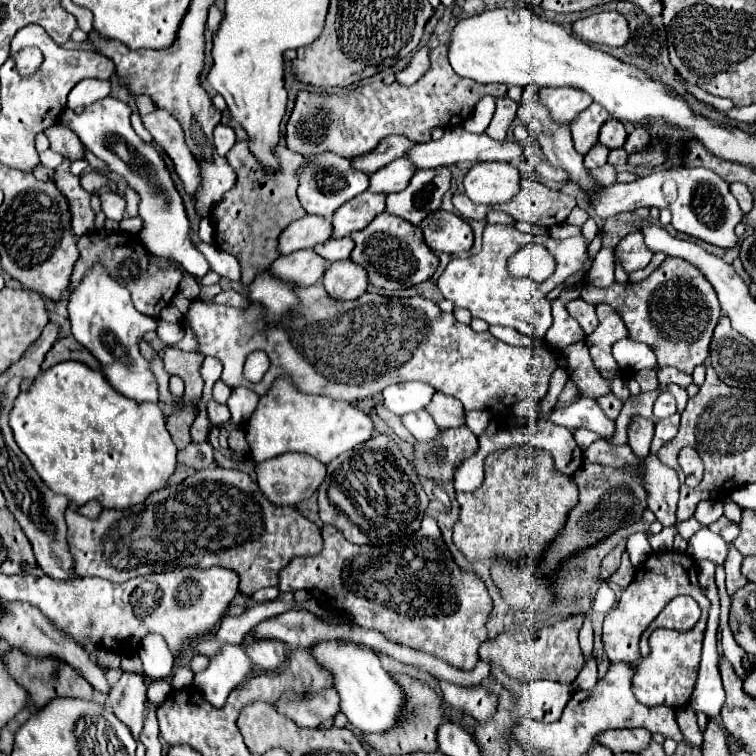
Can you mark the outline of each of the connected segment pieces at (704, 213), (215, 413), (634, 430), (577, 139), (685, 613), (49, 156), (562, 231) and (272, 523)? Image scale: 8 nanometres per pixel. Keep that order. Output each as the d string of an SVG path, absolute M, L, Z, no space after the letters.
M672 167L666 171L654 171L652 175L636 179L632 183L604 185L604 189L606 191L600 193L600 197L596 197L596 201L590 201L592 209L602 219L632 211L634 207L670 209L672 211L672 227L678 233L686 233L694 239L706 241L710 245L722 247L722 249L732 249L738 243L734 229L742 221L744 213L740 211L738 201L730 193L728 183L710 169Z
M211 399L206 406L206 411L211 424L215 427L220 427L224 423L230 421L230 411L226 405L220 405L215 400Z
M640 416L632 418L632 423L628 427L628 445L640 459L649 454L653 434L654 423L650 419Z
M592 103L588 109L584 109L584 113L580 113L580 117L576 117L576 121L572 121L570 129L572 129L574 147L578 153L586 155L588 149L594 143L598 143L600 127L604 125L604 121L608 117L610 117L610 113L606 109L602 109L602 105Z
M676 597L676 599L672 599L664 607L664 611L654 619L654 623L644 631L644 635L640 639L640 653L642 655L650 653L648 637L652 635L654 629L658 629L658 627L692 629L692 625L696 625L698 619L700 619L700 607L696 605L696 601L692 597Z
M47 149L46 151L39 154L41 163L50 169L50 167L54 170L60 163L63 161L63 156L52 151L51 149Z
M567 223L554 225L548 228L548 235L554 239L565 239L581 234L581 228Z
M210 467L192 473L180 485L164 487L148 497L140 505L128 509L104 509L98 519L88 519L74 509L66 509L68 523L68 543L76 561L76 573L86 577L102 577L114 583L128 581L138 575L138 565L148 565L150 569L174 569L174 567L202 567L212 565L232 569L240 575L240 591L252 595L262 587L276 587L278 573L296 555L320 553L322 537L320 529L302 517L296 507L272 505L260 487L250 479L248 473L238 469Z

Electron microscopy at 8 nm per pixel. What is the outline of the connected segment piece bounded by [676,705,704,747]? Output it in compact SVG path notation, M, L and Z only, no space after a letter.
M686 705L684 709L678 709L676 711L676 721L678 721L678 727L684 735L684 739L696 747L702 747L702 731L698 729L698 723L696 719L692 717L692 709Z

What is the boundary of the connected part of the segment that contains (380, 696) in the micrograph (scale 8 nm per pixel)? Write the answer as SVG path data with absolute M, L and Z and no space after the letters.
M320 641L310 647L312 657L320 667L330 671L332 687L340 695L340 713L362 733L384 733L392 729L402 713L404 693L396 681L382 669L380 659L372 649L344 643L344 641Z

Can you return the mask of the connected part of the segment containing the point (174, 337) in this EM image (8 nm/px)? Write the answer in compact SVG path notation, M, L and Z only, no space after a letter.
M161 320L157 328L157 335L166 345L174 345L183 338L184 330L180 324Z

